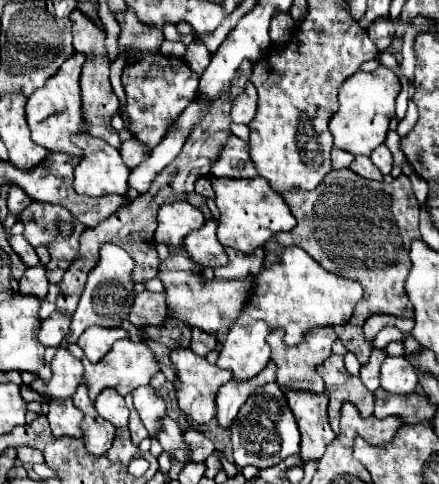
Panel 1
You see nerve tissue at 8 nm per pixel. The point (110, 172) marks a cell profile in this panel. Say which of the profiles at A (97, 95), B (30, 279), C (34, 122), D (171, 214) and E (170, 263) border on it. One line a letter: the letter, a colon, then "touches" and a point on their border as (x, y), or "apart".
A: touches (103, 139)
B: apart
C: touches (75, 144)
D: apart
E: apart

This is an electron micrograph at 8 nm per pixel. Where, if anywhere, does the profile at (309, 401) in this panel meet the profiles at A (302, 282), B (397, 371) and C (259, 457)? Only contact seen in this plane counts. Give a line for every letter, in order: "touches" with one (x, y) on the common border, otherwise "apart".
A: apart
B: apart
C: touches (294, 418)

